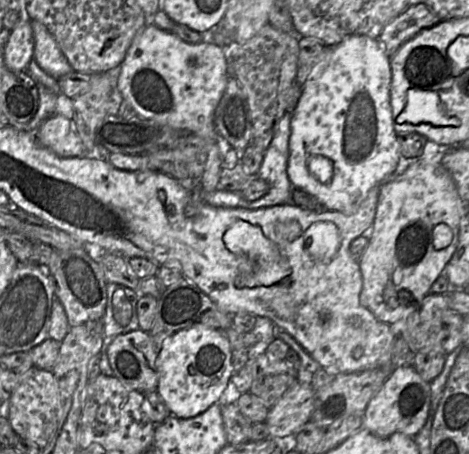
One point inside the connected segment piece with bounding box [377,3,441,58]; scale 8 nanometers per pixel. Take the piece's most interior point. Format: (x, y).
(414, 18)

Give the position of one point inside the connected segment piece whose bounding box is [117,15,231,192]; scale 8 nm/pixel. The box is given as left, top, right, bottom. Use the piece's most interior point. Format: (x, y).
(178, 84)

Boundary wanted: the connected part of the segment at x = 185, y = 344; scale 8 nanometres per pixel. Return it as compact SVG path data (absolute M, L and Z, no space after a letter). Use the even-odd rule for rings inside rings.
M194 325L179 330L165 339L159 350L156 367L159 376L156 392L163 399L171 415L183 419L194 418L214 403L222 403L224 395L229 392L233 375L232 349L223 331L203 325Z

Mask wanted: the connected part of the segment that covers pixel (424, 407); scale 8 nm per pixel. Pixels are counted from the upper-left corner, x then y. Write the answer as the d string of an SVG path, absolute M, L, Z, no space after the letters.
M413 365L399 366L368 402L363 412L362 427L382 438L395 432L414 438L427 419L430 397L430 383L418 374Z

